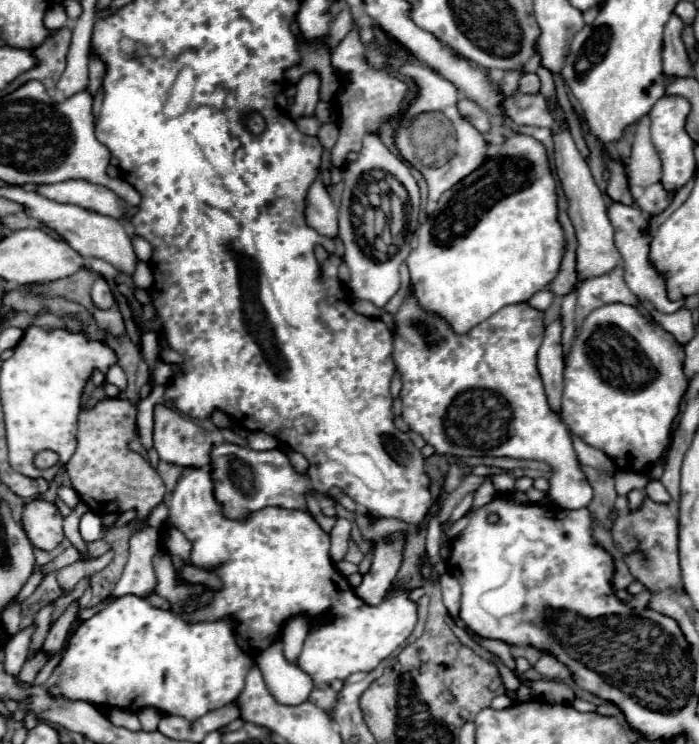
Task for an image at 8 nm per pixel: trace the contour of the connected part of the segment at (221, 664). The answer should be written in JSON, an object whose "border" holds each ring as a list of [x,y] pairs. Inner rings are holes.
{"border":[[[125,595],[79,625],[69,649],[63,653],[63,659],[59,661],[45,685],[53,693],[61,693],[69,699],[89,701],[99,709],[119,707],[139,711],[143,707],[155,707],[161,713],[179,715],[195,721],[211,709],[233,703],[243,691],[249,669],[255,665],[255,659],[239,649],[235,641],[235,627],[237,623],[231,617],[187,623],[175,613],[157,609],[141,597]]]}

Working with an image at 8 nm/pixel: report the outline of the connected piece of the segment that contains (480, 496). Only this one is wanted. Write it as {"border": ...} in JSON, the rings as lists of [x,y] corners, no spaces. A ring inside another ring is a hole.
{"border":[[[485,479],[485,483],[483,483],[483,485],[477,489],[477,495],[475,495],[475,501],[473,501],[471,513],[475,513],[477,509],[485,507],[485,505],[487,505],[487,503],[491,503],[495,497],[497,497],[497,491],[493,489],[491,481],[489,481],[489,479]]]}

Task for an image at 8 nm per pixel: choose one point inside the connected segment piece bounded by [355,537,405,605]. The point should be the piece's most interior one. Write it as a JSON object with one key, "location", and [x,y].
{"location":[386,558]}

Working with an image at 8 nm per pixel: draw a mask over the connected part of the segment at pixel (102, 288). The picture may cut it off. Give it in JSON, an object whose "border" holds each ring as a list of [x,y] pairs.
{"border":[[[101,277],[95,281],[93,289],[91,289],[91,301],[97,309],[111,309],[115,305],[115,297],[111,287],[107,285],[107,281]]]}

